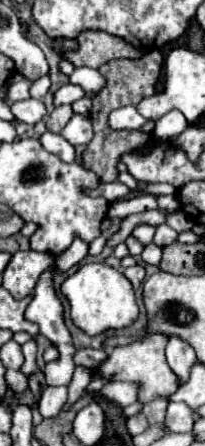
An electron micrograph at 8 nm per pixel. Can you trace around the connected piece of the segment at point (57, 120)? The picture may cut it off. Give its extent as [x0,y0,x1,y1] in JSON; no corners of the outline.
[47,105,73,133]

